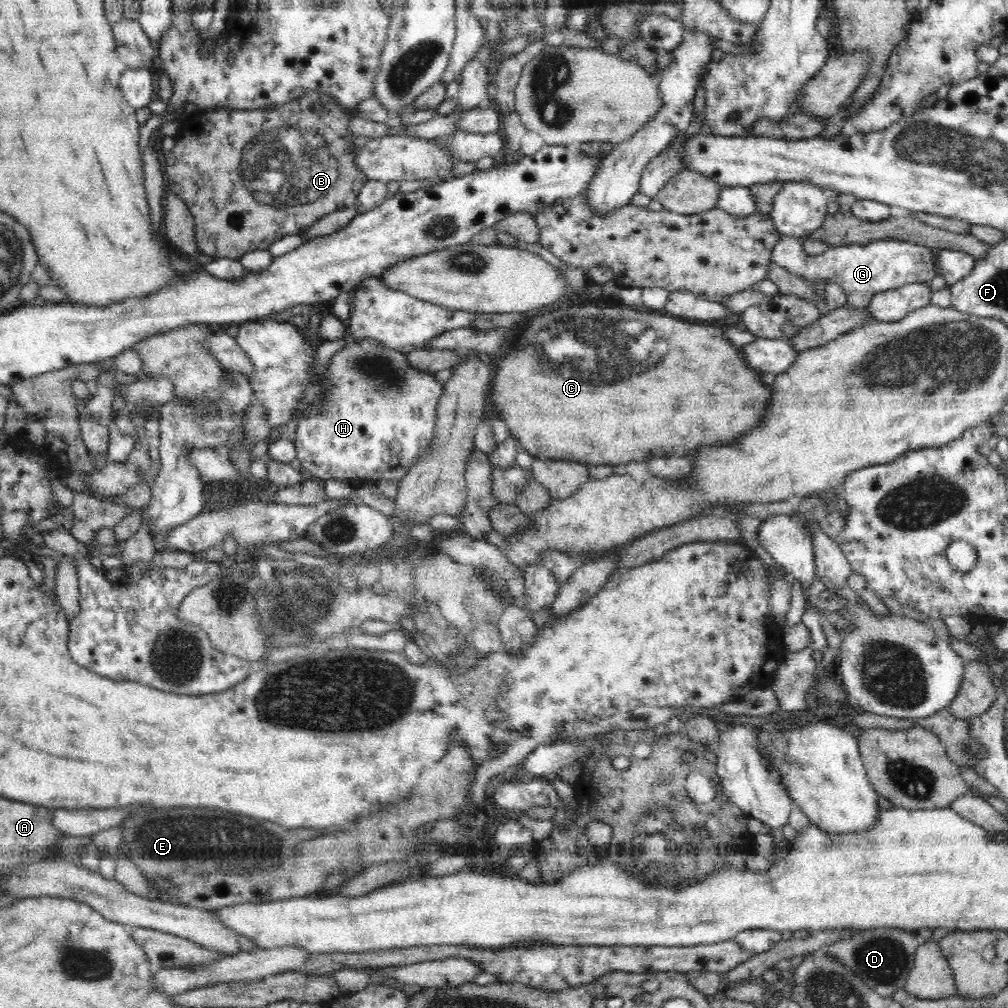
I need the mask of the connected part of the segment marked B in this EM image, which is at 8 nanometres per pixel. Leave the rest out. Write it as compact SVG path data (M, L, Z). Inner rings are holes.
M320 91L307 92L275 107L254 110L230 110L222 107L221 109L214 108L214 110L206 109L206 112L196 112L194 116L190 116L186 128L180 128L177 131L178 134L173 136L176 146L170 152L164 152L163 158L165 162L165 177L167 178L165 188L177 194L191 212L195 222L194 234L196 235L196 241L198 241L198 250L213 258L239 259L247 251L255 251L256 249L267 251L272 242L276 242L276 240L288 235L296 235L302 231L302 228L310 228L314 222L331 212L355 206L363 184L366 184L369 180L362 173L362 169L358 167L358 163L354 161L361 148L356 148L354 145L355 137L348 130L348 122L350 122L351 118L353 118L353 115L348 111L344 111L334 97L330 97L330 95ZM321 102L327 108L327 115L319 117L313 113L311 106ZM300 205L302 205L302 208L298 208L298 214L284 214L284 216L278 216L276 208L272 208L272 206L284 206L284 210L296 210L296 206Z

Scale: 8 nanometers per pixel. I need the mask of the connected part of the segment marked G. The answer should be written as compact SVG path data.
M782 235L771 258L778 266L811 283L834 282L846 293L846 305L861 309L869 306L872 295L914 284L930 282L937 275L936 249L902 239L880 239L867 243L828 247L822 254L808 255L796 237Z

